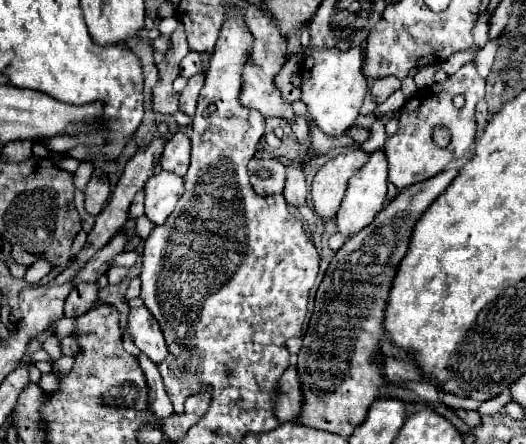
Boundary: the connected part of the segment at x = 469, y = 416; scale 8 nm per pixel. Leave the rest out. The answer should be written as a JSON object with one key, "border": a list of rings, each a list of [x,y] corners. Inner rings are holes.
{"border":[[[450,407],[450,409],[454,411],[454,415],[458,415],[470,427],[476,427],[480,423],[480,415],[476,411],[464,411],[464,409],[458,409],[458,407]]]}

